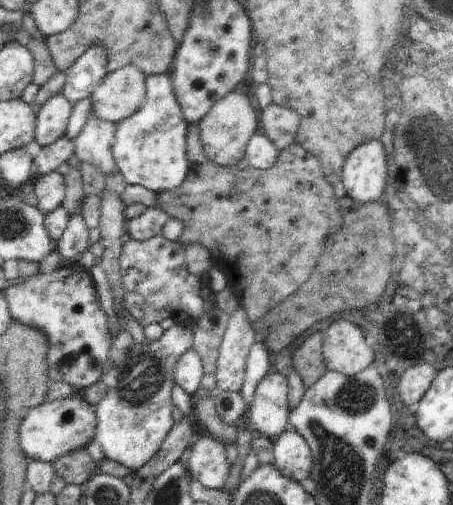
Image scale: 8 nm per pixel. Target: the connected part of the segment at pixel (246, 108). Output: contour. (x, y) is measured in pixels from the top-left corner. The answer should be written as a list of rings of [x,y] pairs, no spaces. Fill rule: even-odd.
[[[229,92],[204,115],[199,122],[200,140],[206,156],[221,167],[234,167],[245,156],[248,141],[260,129],[256,110],[252,107],[247,94]]]

